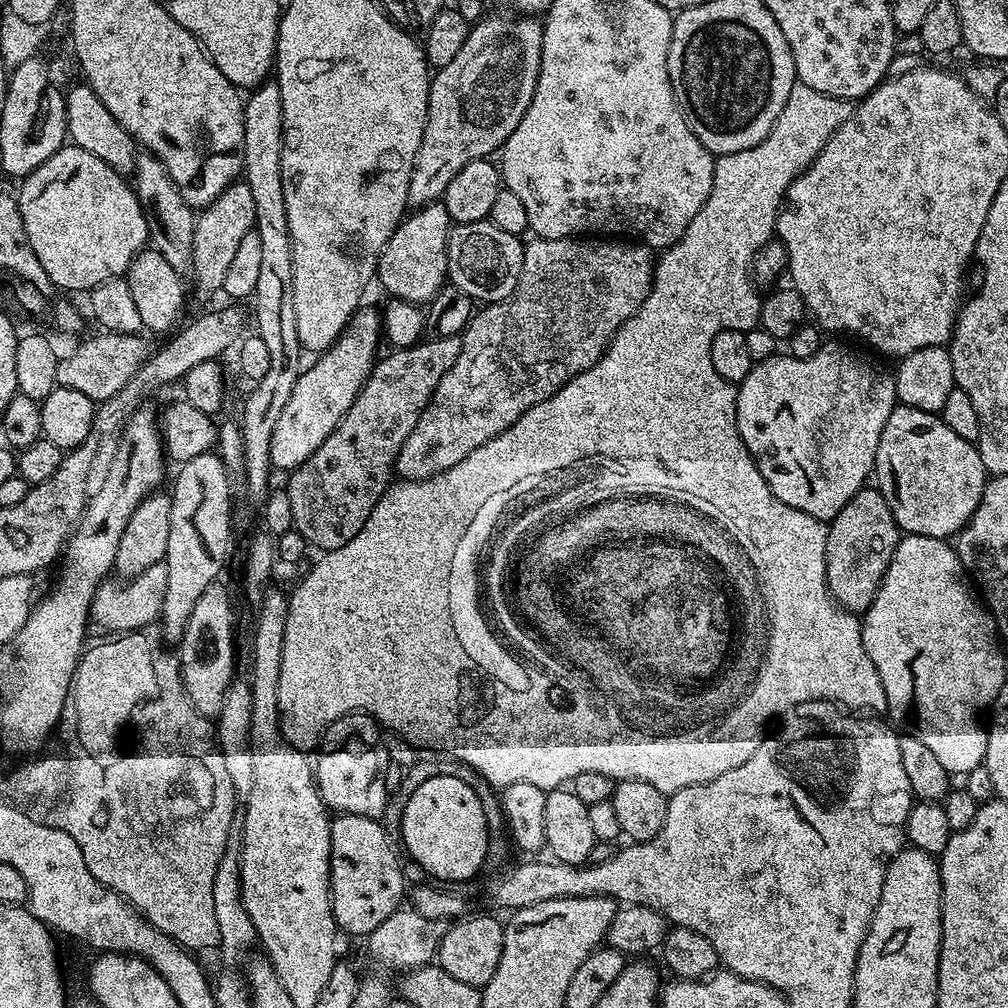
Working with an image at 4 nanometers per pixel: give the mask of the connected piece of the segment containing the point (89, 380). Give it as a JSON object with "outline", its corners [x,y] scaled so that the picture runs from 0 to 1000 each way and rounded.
{"outline":[[[100,328],[99,333],[83,337],[72,349],[63,350],[58,359],[57,382],[61,385],[77,387],[85,395],[102,399],[109,396],[141,364],[149,352],[149,344],[139,331],[117,331]]]}

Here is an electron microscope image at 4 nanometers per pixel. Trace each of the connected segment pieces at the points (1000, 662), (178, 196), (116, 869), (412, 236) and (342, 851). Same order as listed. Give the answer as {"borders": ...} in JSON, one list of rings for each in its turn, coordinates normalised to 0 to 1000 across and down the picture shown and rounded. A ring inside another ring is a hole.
{"borders":[[[[901,532],[899,540],[900,538],[901,552],[896,552],[896,550],[886,552],[885,563],[879,565],[877,576],[873,579],[873,584],[867,593],[867,597],[861,602],[860,607],[856,608],[855,622],[853,624],[855,637],[857,638],[859,649],[863,649],[863,657],[867,657],[867,665],[871,665],[871,673],[875,677],[877,702],[882,710],[880,710],[880,713],[890,723],[896,724],[900,729],[912,732],[929,749],[931,756],[935,756],[935,760],[938,760],[941,768],[948,768],[948,766],[958,768],[962,764],[973,761],[976,756],[980,724],[977,715],[972,715],[972,709],[975,706],[977,709],[978,704],[983,703],[988,689],[992,688],[994,681],[998,677],[998,671],[996,671],[997,644],[990,634],[988,616],[985,615],[984,609],[979,602],[966,590],[965,584],[958,574],[956,563],[952,561],[952,556],[948,552],[947,543],[939,535],[932,536],[922,532]]],[[[139,149],[135,152],[135,169],[133,172],[135,195],[143,209],[147,221],[147,237],[173,268],[180,272],[186,271],[190,264],[190,245],[192,244],[192,228],[194,214],[192,208],[181,196],[181,192],[165,173],[165,165],[151,151]]],[[[171,692],[169,698],[143,698],[143,702],[139,702],[139,706],[135,706],[135,714],[139,714],[139,722],[147,722],[147,726],[143,726],[143,730],[147,730],[147,746],[143,746],[144,750],[137,750],[135,753],[129,753],[119,759],[115,758],[115,762],[111,762],[111,766],[107,766],[107,770],[95,773],[91,777],[91,782],[79,782],[79,786],[75,786],[75,790],[71,790],[71,794],[75,794],[75,798],[71,798],[71,802],[54,802],[50,816],[52,820],[60,821],[65,827],[69,827],[69,831],[73,831],[73,835],[77,835],[77,843],[81,847],[89,867],[93,867],[93,871],[97,875],[101,875],[106,881],[112,881],[140,909],[147,912],[154,921],[161,923],[161,927],[173,931],[173,935],[177,935],[188,942],[195,942],[194,940],[214,942],[218,939],[218,928],[216,927],[216,915],[212,915],[212,867],[216,864],[216,855],[220,855],[220,847],[226,838],[228,819],[236,812],[236,798],[234,802],[236,791],[232,784],[232,776],[228,776],[228,767],[224,765],[224,755],[221,754],[215,735],[208,725],[207,715],[191,704],[190,697],[187,694],[179,694],[179,698],[175,698],[173,694],[175,692]],[[159,730],[175,730],[175,746],[171,746],[171,742],[163,742],[163,738],[159,738]],[[79,794],[95,794],[95,798],[99,798],[99,802],[91,802],[91,806],[87,806],[87,802],[83,802],[83,798],[79,798]]],[[[439,200],[422,202],[406,209],[397,223],[387,232],[387,240],[373,262],[372,277],[386,291],[386,295],[408,302],[424,303],[444,278],[444,231],[446,217]]],[[[337,808],[329,813],[329,906],[338,926],[364,930],[398,900],[400,889],[402,892],[401,865],[379,818],[377,813],[355,808]]]]}

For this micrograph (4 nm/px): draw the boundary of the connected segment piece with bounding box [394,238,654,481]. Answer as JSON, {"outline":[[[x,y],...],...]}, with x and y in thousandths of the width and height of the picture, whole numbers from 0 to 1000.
{"outline":[[[528,236],[528,239],[523,239],[520,242],[518,268],[514,272],[514,280],[510,284],[510,288],[494,302],[480,302],[477,310],[475,307],[469,313],[468,318],[460,324],[456,333],[454,359],[450,359],[446,363],[446,367],[442,367],[442,371],[438,371],[438,379],[435,379],[419,415],[415,415],[411,427],[407,427],[407,435],[403,435],[403,438],[399,438],[399,446],[393,455],[392,471],[398,477],[425,476],[436,468],[441,468],[454,462],[454,458],[458,458],[458,454],[462,454],[467,448],[474,446],[474,442],[486,438],[494,431],[498,431],[503,425],[510,423],[510,419],[514,419],[514,415],[518,415],[518,411],[522,411],[522,407],[534,403],[534,399],[546,395],[555,385],[562,383],[562,379],[565,379],[573,371],[588,365],[598,355],[599,349],[603,346],[603,340],[609,335],[611,328],[634,308],[637,300],[641,300],[643,291],[647,289],[648,269],[648,247],[634,240],[620,240],[615,236],[564,236],[563,238]]]}

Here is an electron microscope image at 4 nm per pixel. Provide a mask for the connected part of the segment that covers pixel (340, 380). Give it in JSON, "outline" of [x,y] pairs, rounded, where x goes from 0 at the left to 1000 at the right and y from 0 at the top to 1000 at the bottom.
{"outline":[[[364,304],[354,306],[341,330],[323,348],[316,350],[311,356],[313,358],[299,368],[296,379],[292,379],[292,387],[280,406],[276,423],[272,423],[272,431],[268,431],[271,465],[289,466],[300,462],[300,458],[327,435],[373,362],[376,341],[379,341],[378,311]]]}

